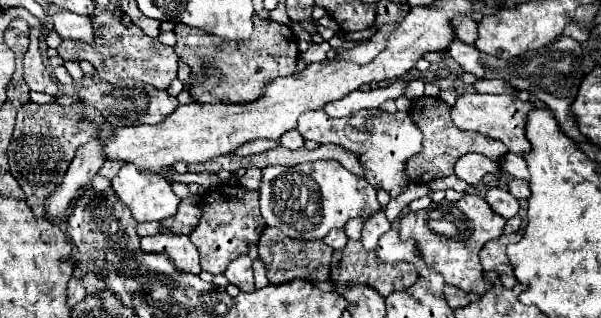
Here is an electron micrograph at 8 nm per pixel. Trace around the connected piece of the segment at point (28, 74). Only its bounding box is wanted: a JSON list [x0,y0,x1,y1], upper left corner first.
[24,29,60,97]

